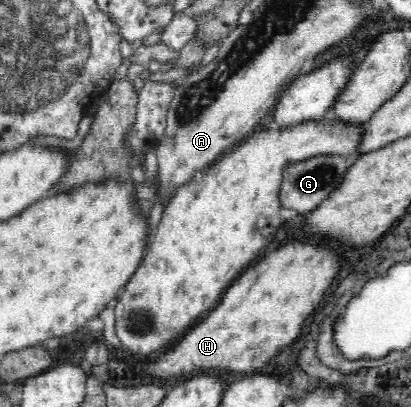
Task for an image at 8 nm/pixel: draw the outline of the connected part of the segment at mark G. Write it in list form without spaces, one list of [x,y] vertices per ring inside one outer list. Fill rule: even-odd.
[[[337,154],[319,155],[315,159],[307,159],[300,163],[291,163],[285,169],[285,177],[283,177],[283,185],[279,189],[279,198],[283,207],[294,209],[299,213],[305,213],[317,209],[319,205],[326,201],[335,189],[339,189],[339,185],[343,183],[349,167],[353,164],[354,159],[348,156]]]

